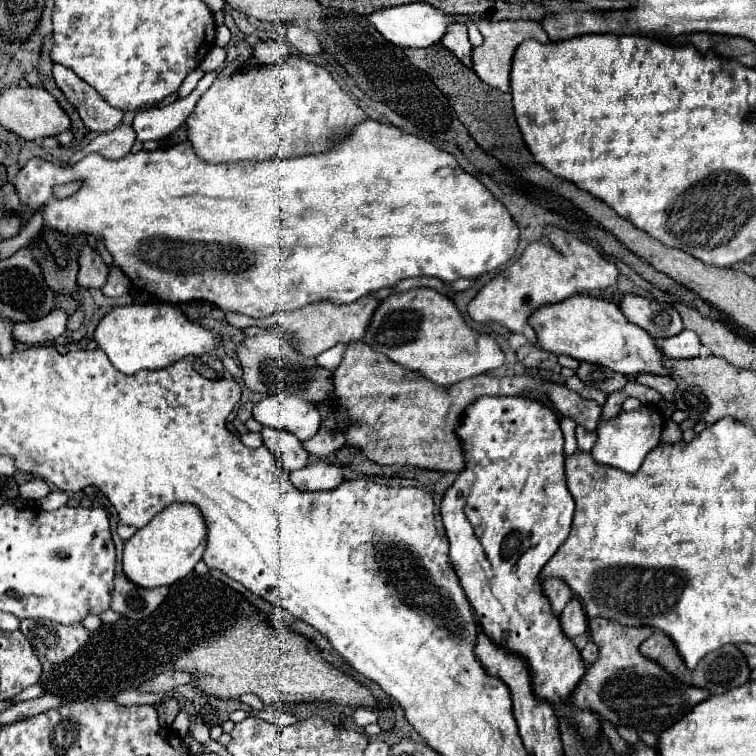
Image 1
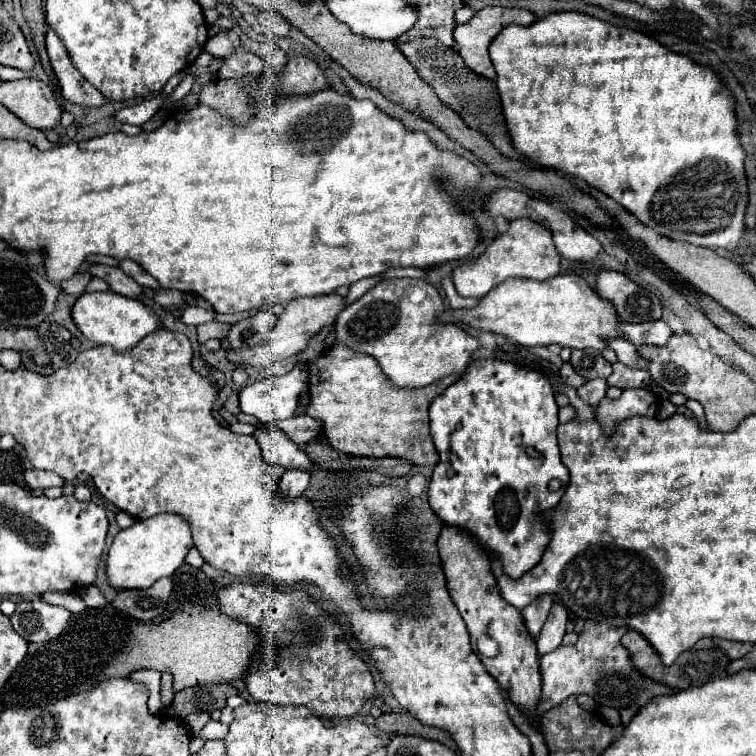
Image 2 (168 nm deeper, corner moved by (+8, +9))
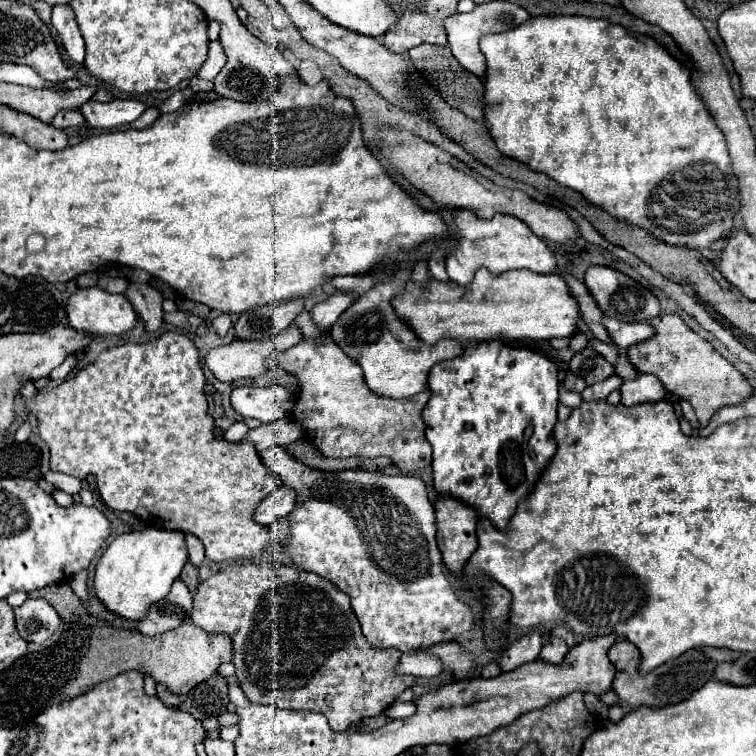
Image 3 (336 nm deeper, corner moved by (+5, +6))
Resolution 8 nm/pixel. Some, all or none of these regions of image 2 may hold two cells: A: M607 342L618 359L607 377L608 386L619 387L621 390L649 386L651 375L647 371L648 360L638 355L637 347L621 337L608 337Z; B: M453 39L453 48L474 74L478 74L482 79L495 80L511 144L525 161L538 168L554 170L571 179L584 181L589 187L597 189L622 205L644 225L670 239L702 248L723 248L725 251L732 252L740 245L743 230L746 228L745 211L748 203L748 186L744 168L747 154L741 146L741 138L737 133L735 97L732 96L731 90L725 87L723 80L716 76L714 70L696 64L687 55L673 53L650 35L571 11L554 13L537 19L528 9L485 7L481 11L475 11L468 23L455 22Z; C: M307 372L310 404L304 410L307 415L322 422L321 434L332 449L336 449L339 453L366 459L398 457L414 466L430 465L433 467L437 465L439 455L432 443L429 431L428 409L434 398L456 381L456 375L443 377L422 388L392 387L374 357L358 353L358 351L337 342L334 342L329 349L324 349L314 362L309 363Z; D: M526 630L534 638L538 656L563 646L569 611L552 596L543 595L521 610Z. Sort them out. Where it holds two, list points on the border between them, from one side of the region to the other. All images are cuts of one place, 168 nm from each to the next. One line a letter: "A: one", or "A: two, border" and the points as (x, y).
A: two, border (618, 362), (633, 368), (646, 369)
B: two, border (537, 20), (527, 25), (508, 24), (489, 43), (488, 54), (495, 71), (495, 79)
C: one
D: two, border (555, 602), (551, 605), (536, 640)

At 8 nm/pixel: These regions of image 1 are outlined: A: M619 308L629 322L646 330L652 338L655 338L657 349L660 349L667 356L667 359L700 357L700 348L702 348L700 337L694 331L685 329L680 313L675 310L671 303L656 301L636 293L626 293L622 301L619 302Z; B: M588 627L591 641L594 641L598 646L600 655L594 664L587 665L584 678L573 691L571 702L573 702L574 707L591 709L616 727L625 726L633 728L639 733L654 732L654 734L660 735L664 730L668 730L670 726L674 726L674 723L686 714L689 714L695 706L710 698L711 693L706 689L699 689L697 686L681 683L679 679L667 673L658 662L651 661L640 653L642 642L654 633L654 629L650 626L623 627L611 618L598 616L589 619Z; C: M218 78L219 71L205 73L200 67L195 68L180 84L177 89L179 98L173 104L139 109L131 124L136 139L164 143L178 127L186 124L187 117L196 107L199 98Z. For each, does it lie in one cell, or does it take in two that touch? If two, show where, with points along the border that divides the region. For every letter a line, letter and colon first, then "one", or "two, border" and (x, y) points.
A: two, border (684, 329), (669, 337), (655, 339)
B: one
C: two, border (205, 73), (190, 93), (179, 98)

